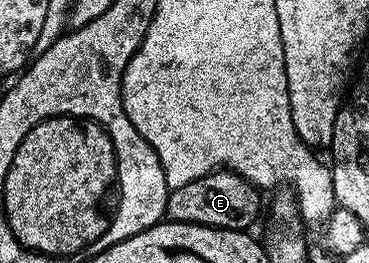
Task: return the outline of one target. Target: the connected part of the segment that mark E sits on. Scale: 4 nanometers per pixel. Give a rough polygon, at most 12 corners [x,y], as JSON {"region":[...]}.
{"region":[[217,171],[182,183],[165,218],[211,229],[251,230],[255,185]]}

